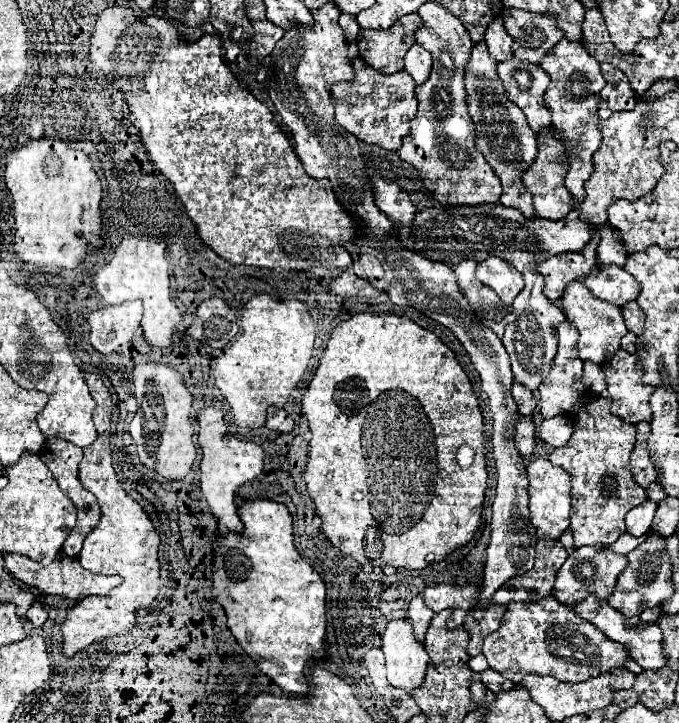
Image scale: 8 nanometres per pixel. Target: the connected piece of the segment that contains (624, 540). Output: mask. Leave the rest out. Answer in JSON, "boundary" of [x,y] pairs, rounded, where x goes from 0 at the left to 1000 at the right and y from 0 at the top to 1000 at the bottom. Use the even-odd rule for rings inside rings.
{"boundary":[[[919,736],[919,739],[904,750],[904,752],[890,755],[890,758],[901,761],[901,763],[910,763],[910,766],[925,766],[925,763],[931,763],[937,755],[943,755],[954,741],[957,741],[957,736],[948,739],[948,741],[943,741],[943,744],[934,744],[934,741],[928,741],[925,736]]]}

